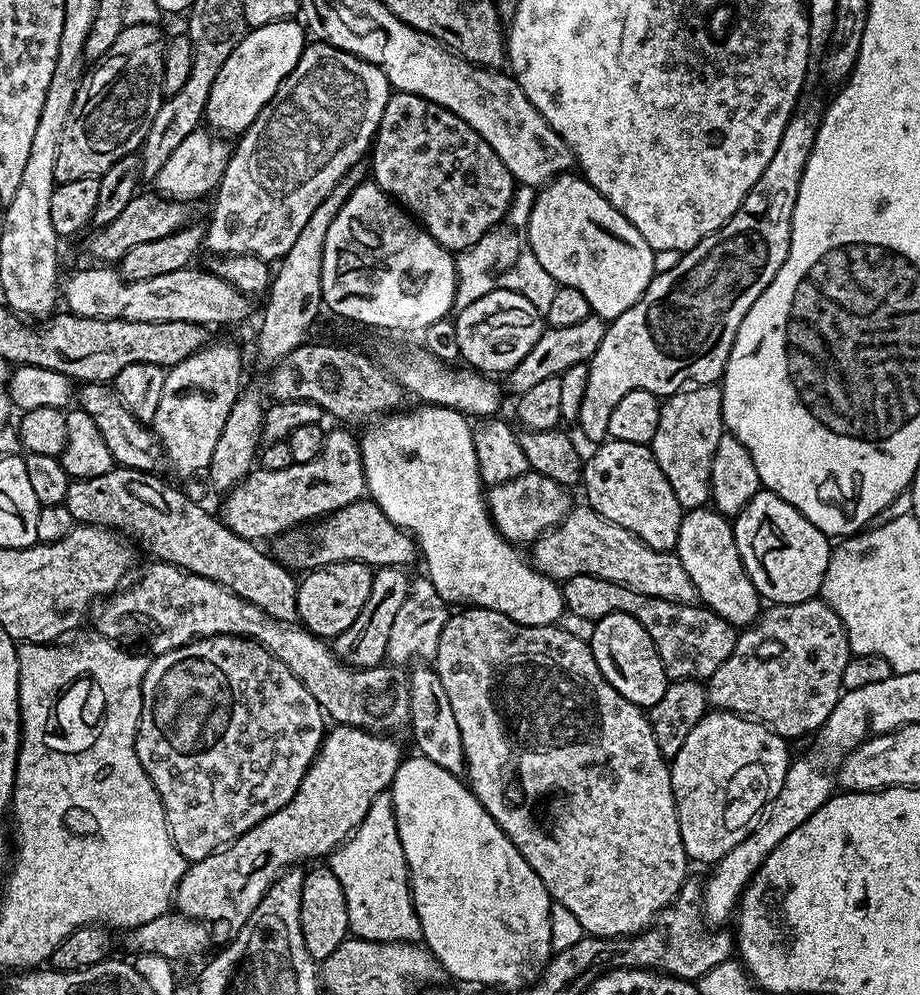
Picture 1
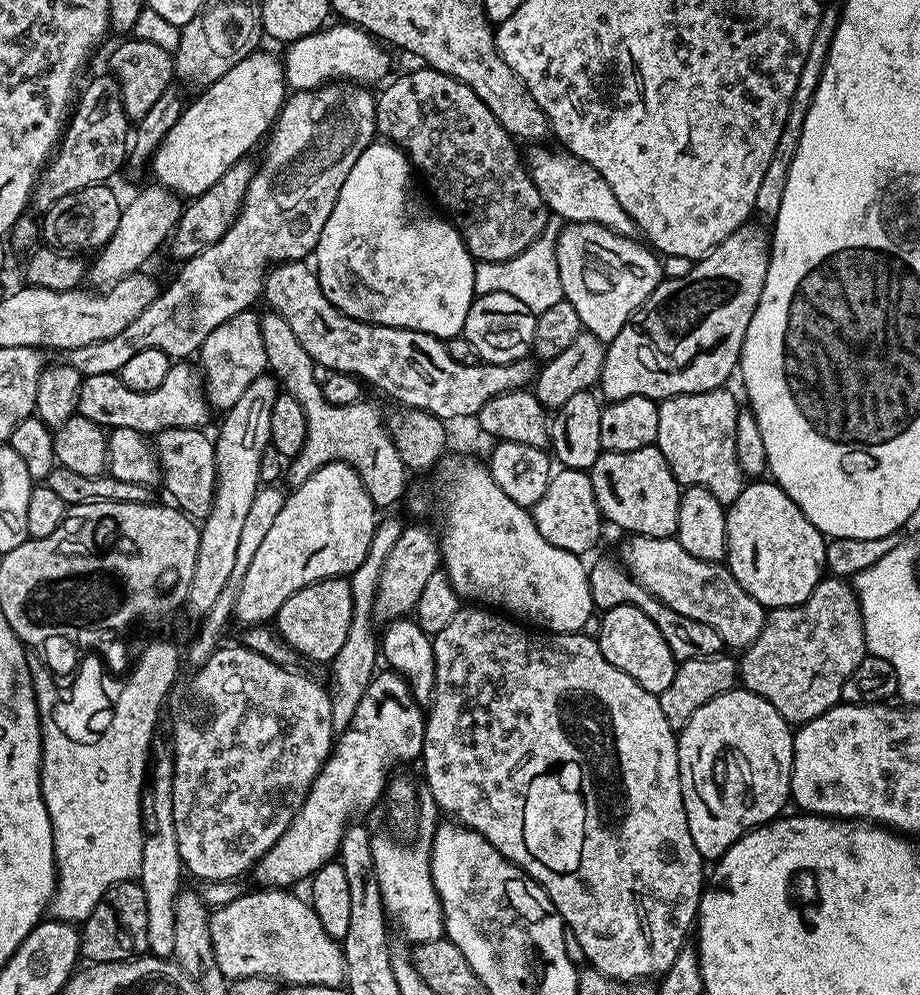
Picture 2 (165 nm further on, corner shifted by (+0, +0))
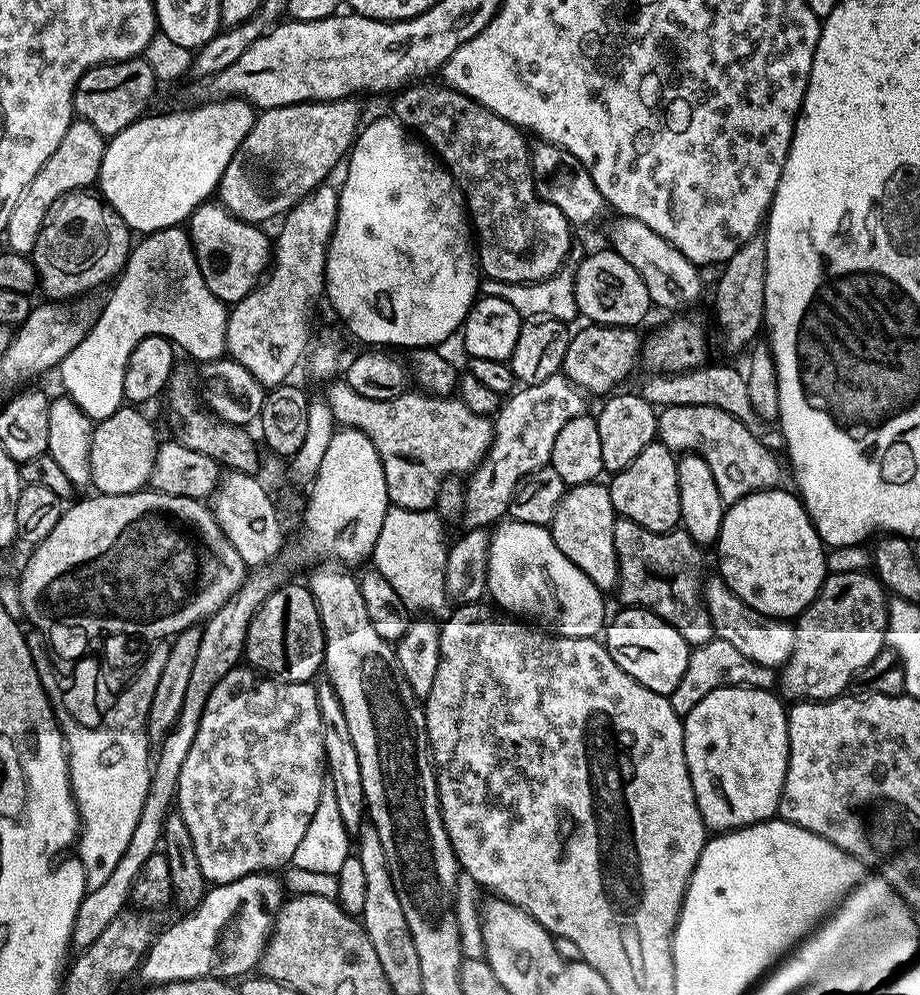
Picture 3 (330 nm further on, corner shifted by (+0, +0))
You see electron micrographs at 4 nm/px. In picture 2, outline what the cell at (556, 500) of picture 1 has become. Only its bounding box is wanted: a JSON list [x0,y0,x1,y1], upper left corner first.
[530,467,602,554]

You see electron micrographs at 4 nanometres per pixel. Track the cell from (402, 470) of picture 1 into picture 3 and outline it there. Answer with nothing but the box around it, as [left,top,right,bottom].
[487,518,606,638]

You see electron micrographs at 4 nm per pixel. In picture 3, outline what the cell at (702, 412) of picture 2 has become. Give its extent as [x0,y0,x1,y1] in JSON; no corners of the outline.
[658,406,780,505]

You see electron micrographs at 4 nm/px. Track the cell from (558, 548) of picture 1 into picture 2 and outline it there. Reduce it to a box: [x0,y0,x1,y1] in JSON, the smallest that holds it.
[619,535,766,649]

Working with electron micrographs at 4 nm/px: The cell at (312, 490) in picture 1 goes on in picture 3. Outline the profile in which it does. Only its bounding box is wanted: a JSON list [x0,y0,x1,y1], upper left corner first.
[326,378,493,511]

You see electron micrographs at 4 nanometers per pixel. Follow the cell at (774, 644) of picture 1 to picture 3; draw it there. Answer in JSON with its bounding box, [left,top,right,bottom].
[779,571,889,702]

